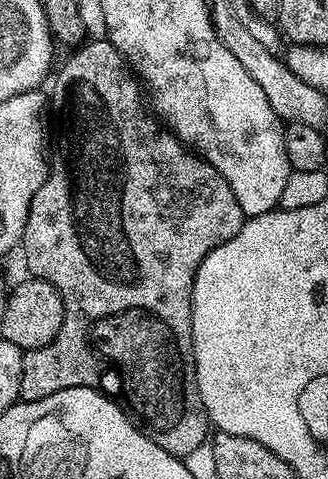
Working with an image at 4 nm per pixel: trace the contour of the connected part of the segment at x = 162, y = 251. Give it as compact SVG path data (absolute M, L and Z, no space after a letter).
M106 38L89 39L75 49L76 52L55 73L56 85L52 88L50 104L56 107L56 145L50 148L50 167L48 177L42 182L30 202L30 214L24 227L24 260L33 277L37 280L50 282L62 294L64 299L64 325L62 330L46 346L25 351L22 366L22 390L20 400L41 400L50 398L50 394L58 394L58 390L71 388L95 388L105 396L115 400L128 417L132 425L146 434L162 450L172 456L186 457L198 446L206 443L210 436L210 421L204 411L202 394L196 381L196 359L192 349L192 291L196 275L202 262L218 246L230 242L238 230L242 230L246 219L242 206L238 206L238 198L234 198L234 190L230 190L230 182L210 166L210 162L195 151L181 144L167 127L161 126L155 119L144 113L146 100L142 95L142 84L134 75L124 55Z

